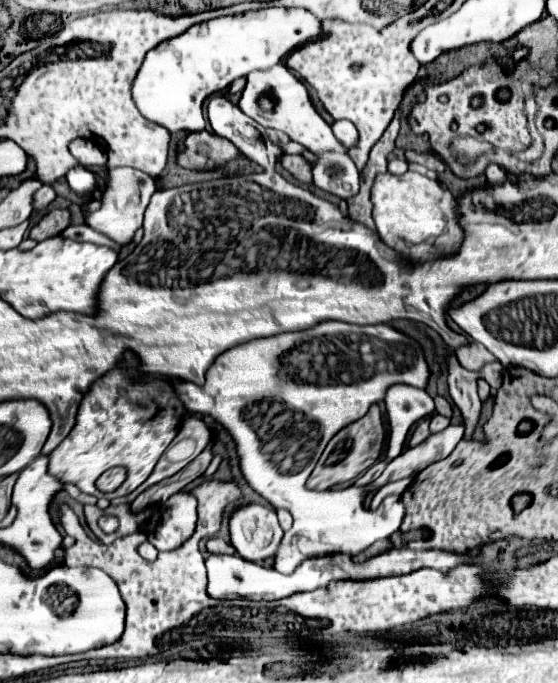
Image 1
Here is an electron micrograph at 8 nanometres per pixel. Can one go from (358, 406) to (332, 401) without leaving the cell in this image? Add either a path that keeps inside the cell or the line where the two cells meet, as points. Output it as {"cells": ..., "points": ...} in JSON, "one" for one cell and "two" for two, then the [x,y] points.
{"cells":"one","points":[[340,403]]}

